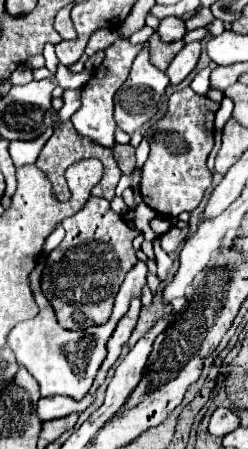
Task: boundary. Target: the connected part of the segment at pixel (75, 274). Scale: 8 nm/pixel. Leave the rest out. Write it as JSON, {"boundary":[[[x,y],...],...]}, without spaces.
{"boundary":[[[90,197],[88,203],[84,205],[84,209],[80,209],[76,215],[68,217],[68,219],[64,219],[62,225],[66,229],[66,237],[60,243],[60,247],[56,247],[46,259],[46,269],[42,273],[42,291],[44,291],[46,299],[50,301],[50,305],[54,307],[58,323],[64,329],[80,331],[84,327],[84,323],[88,323],[88,321],[100,325],[100,323],[106,323],[106,319],[110,317],[114,297],[116,297],[126,273],[138,263],[136,253],[132,249],[132,241],[134,241],[134,237],[138,237],[140,231],[136,227],[128,227],[126,221],[110,209],[110,203],[100,197]]]}

